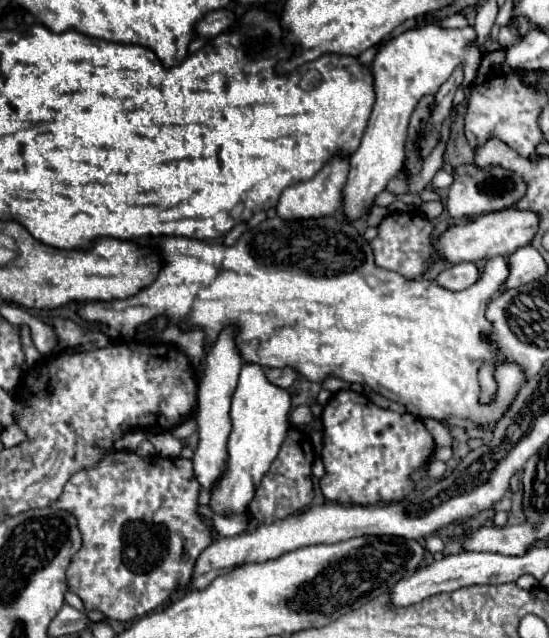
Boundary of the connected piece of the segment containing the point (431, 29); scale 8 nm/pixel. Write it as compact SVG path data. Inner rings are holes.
M425 24L413 30L405 30L379 46L371 64L377 100L369 118L369 126L363 134L361 146L349 160L351 170L343 188L345 220L355 222L363 214L367 214L375 198L387 188L389 180L403 170L403 144L407 138L407 124L421 96L435 94L457 66L463 66L467 82L473 80L481 60L481 50L475 42L477 34L471 26L461 30L449 30L441 28L439 24Z

